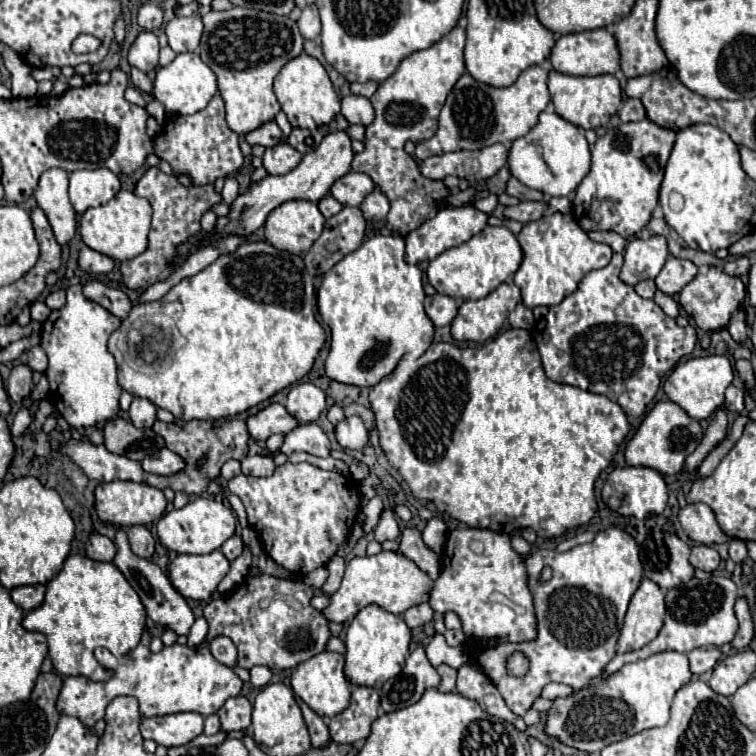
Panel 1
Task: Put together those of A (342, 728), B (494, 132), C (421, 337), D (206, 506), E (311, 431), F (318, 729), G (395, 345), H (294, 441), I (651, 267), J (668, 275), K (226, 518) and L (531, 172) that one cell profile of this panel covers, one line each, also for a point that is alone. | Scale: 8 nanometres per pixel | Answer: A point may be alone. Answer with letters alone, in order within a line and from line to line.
A
B
C G
D K
E H
F
I
J
L

